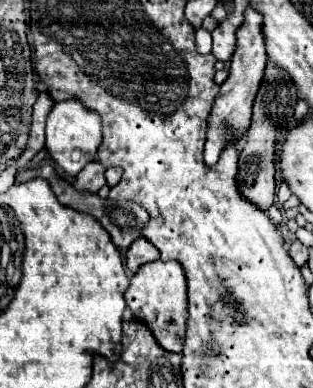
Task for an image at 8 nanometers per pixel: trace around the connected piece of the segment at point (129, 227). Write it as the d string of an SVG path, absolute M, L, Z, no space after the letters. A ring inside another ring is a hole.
M42 165L42 167L38 167L38 169L26 169L26 171L22 171L22 173L16 175L16 181L30 181L30 179L34 179L34 177L46 179L46 181L50 183L50 187L54 189L54 193L56 193L56 197L58 197L58 201L60 201L62 205L74 207L76 211L82 211L82 213L90 213L90 215L110 233L110 237L112 237L112 241L114 241L114 245L116 245L118 249L128 249L136 239L142 237L142 223L148 221L148 213L144 211L142 205L138 205L138 203L134 203L134 201L122 201L122 203L118 203L118 201L108 199L108 197L102 199L102 197L98 197L96 193L90 193L90 191L78 191L70 181L62 179L62 177L54 171L54 167L50 167L50 165Z

